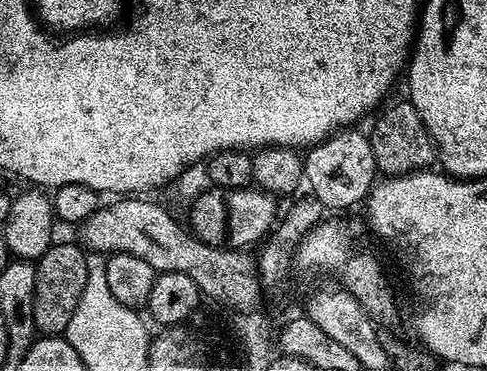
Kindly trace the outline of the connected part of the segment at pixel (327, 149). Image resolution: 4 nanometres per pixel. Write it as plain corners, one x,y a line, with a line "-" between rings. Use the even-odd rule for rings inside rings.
343,129
329,135
322,143
316,143
305,152
305,186
327,209
354,207
369,196
376,186
380,172
376,157
372,157
369,134
362,135
358,129
-
375,178
375,179
374,179
-
362,199
362,200
361,200

